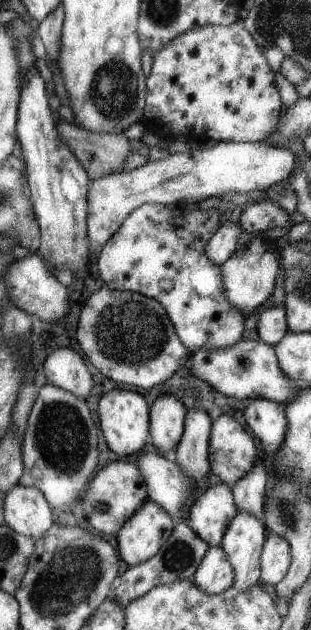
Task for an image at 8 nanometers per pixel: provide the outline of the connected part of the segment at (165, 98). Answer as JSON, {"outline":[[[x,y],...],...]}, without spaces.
{"outline":[[[241,21],[228,26],[206,25],[190,29],[176,37],[173,41],[170,41],[166,48],[153,55],[153,59],[152,70],[145,81],[146,96],[143,124],[148,131],[164,140],[173,141],[174,139],[182,138],[194,141],[195,143],[198,140],[213,140],[216,143],[222,141],[261,143],[270,136],[270,133],[274,132],[279,118],[282,116],[282,109],[285,108],[280,98],[275,73],[270,68],[265,56],[261,53],[256,39],[252,38],[252,35],[242,26]]]}

